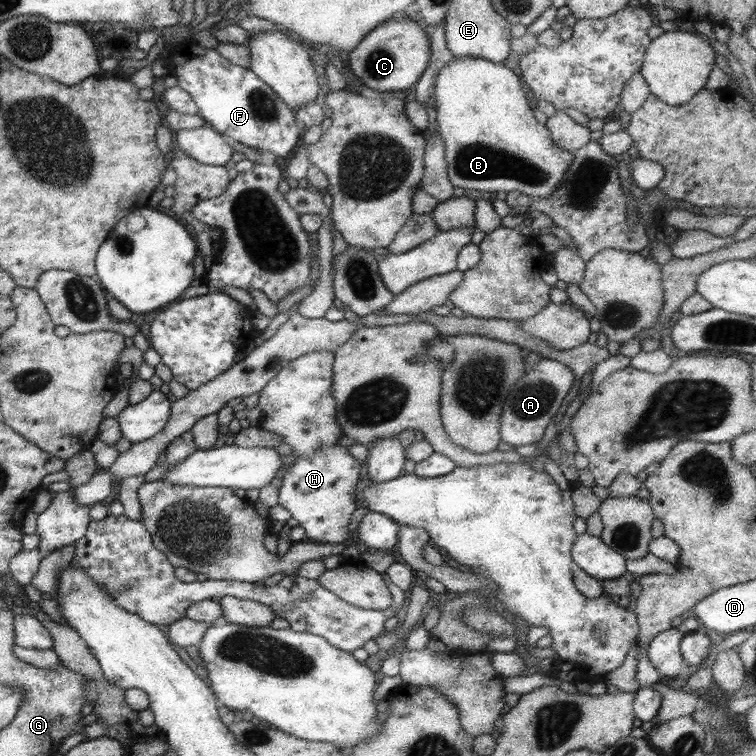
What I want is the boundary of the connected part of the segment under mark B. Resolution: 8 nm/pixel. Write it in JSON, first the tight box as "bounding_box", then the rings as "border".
{"bounding_box":[432,57,573,197],"border":[[[454,57],[447,64],[443,65],[435,77],[433,86],[432,98],[434,101],[434,110],[436,112],[436,122],[439,134],[443,138],[444,144],[444,158],[446,160],[447,178],[451,181],[451,185],[458,186],[459,188],[467,188],[467,190],[479,190],[479,192],[511,192],[519,191],[521,194],[526,194],[531,197],[547,197],[553,193],[553,189],[557,189],[559,181],[563,179],[565,171],[573,161],[573,152],[567,152],[567,150],[561,150],[561,148],[555,147],[551,138],[549,138],[549,132],[545,126],[533,117],[532,110],[529,108],[529,102],[525,100],[525,94],[521,87],[519,78],[502,63],[489,62],[483,58],[473,57]]]}

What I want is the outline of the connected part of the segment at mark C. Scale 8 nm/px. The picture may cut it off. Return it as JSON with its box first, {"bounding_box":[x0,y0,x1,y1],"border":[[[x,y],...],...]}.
{"bounding_box":[348,15,430,95],"border":[[[401,15],[390,18],[374,30],[371,30],[365,37],[361,38],[359,44],[349,51],[348,63],[349,70],[353,76],[362,82],[365,87],[385,94],[394,92],[402,95],[404,89],[408,89],[417,82],[418,78],[423,74],[430,60],[429,38],[423,31],[423,28],[410,18],[403,18]]]}

